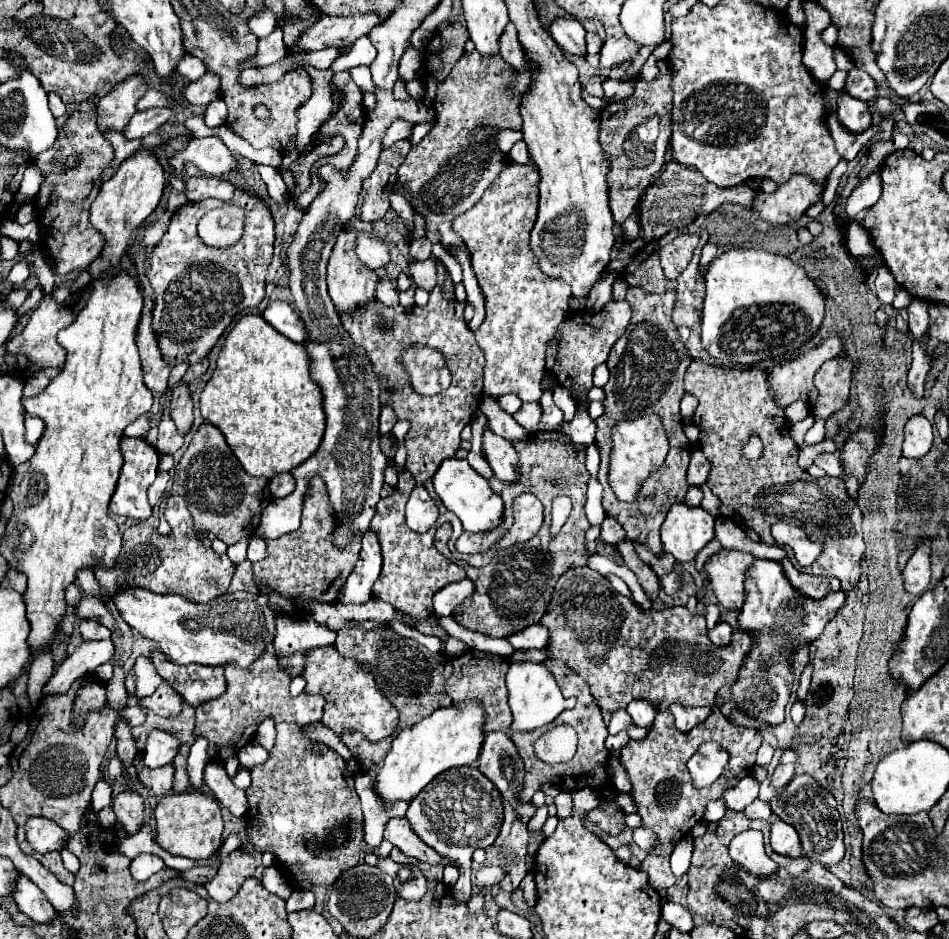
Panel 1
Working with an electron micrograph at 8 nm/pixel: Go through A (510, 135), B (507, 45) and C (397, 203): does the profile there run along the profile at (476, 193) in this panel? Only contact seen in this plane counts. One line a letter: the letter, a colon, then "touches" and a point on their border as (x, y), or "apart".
A: touches (497, 135)
B: touches (507, 62)
C: touches (404, 198)

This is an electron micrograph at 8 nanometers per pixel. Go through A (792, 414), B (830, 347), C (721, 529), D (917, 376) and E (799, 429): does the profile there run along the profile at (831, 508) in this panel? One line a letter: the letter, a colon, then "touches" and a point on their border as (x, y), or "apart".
A: touches (785, 417)
B: touches (773, 392)
C: touches (746, 532)
D: apart
E: touches (792, 437)

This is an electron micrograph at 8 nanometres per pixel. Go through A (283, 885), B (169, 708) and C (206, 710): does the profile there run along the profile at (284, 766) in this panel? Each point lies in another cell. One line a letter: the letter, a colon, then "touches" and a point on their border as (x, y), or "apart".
A: touches (286, 876)
B: apart
C: touches (289, 722)

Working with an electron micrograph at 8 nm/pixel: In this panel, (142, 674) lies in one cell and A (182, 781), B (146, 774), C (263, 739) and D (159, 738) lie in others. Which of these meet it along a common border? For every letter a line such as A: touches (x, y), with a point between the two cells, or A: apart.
A: apart
B: apart
C: apart
D: apart

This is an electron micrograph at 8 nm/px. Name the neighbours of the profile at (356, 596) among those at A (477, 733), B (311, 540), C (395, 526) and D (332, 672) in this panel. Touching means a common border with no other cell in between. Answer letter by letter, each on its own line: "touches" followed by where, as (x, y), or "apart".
A: apart
B: touches (352, 569)
C: touches (382, 558)
D: apart

